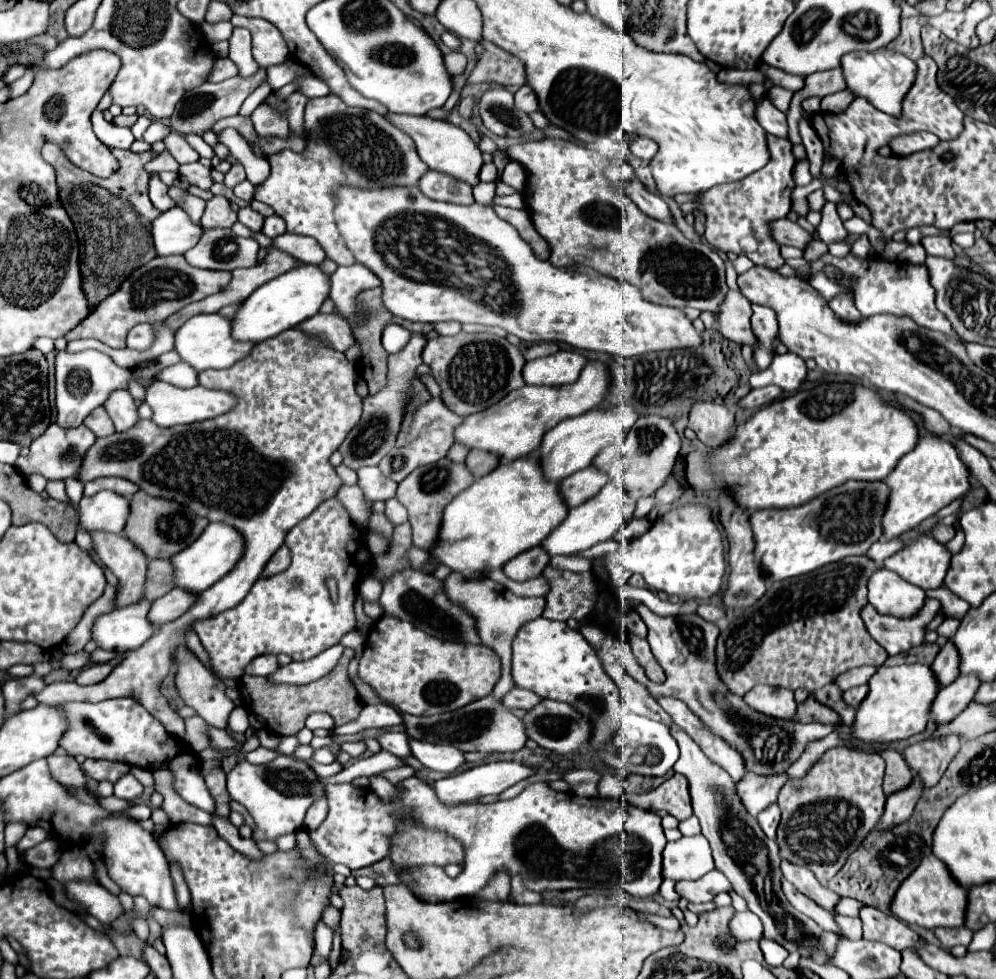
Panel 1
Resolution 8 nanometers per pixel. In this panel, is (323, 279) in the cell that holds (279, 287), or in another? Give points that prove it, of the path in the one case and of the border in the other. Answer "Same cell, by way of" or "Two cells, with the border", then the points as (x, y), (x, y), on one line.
Same cell, by way of (301, 280)

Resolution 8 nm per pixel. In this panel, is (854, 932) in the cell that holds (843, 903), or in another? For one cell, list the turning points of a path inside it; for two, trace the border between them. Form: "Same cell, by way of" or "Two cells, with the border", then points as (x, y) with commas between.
Two cells, with the border (835, 915), (842, 915), (845, 917), (854, 917), (859, 915)

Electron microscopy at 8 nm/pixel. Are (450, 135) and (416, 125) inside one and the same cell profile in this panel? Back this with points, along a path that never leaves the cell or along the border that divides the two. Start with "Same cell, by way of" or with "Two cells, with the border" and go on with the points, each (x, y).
Same cell, by way of (433, 130)

